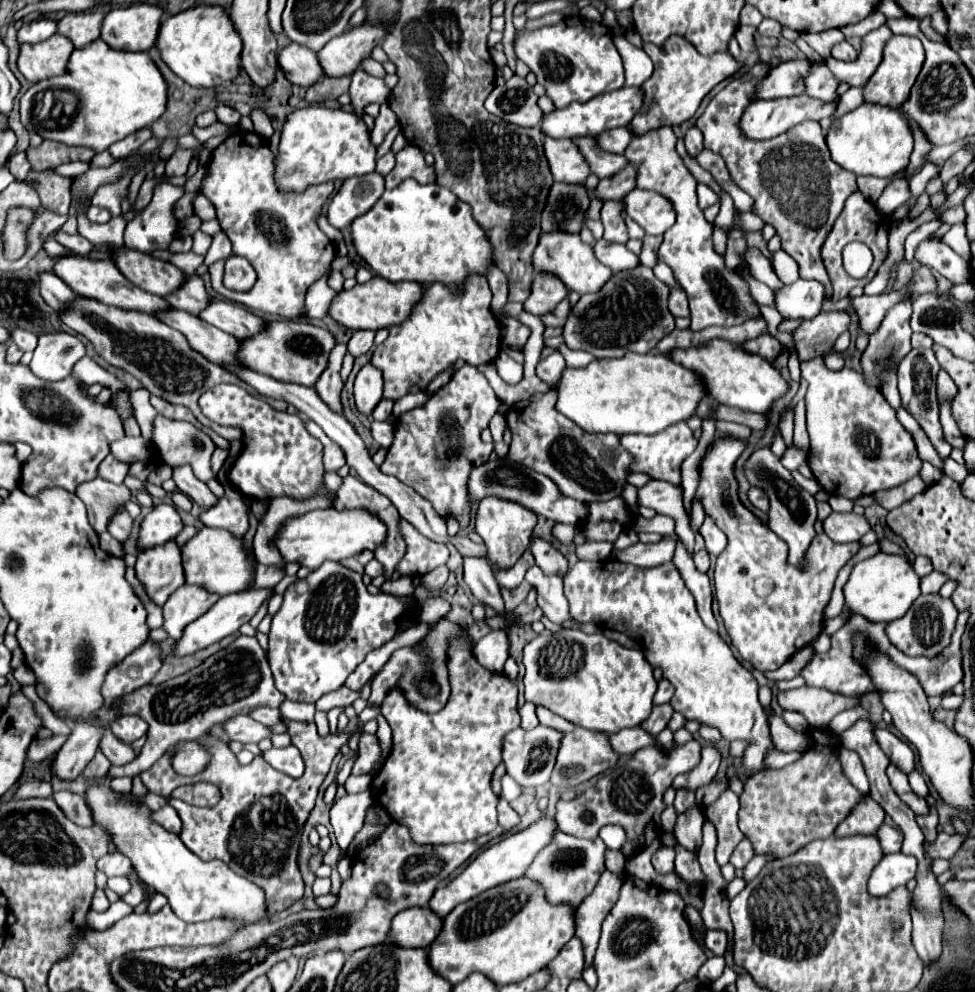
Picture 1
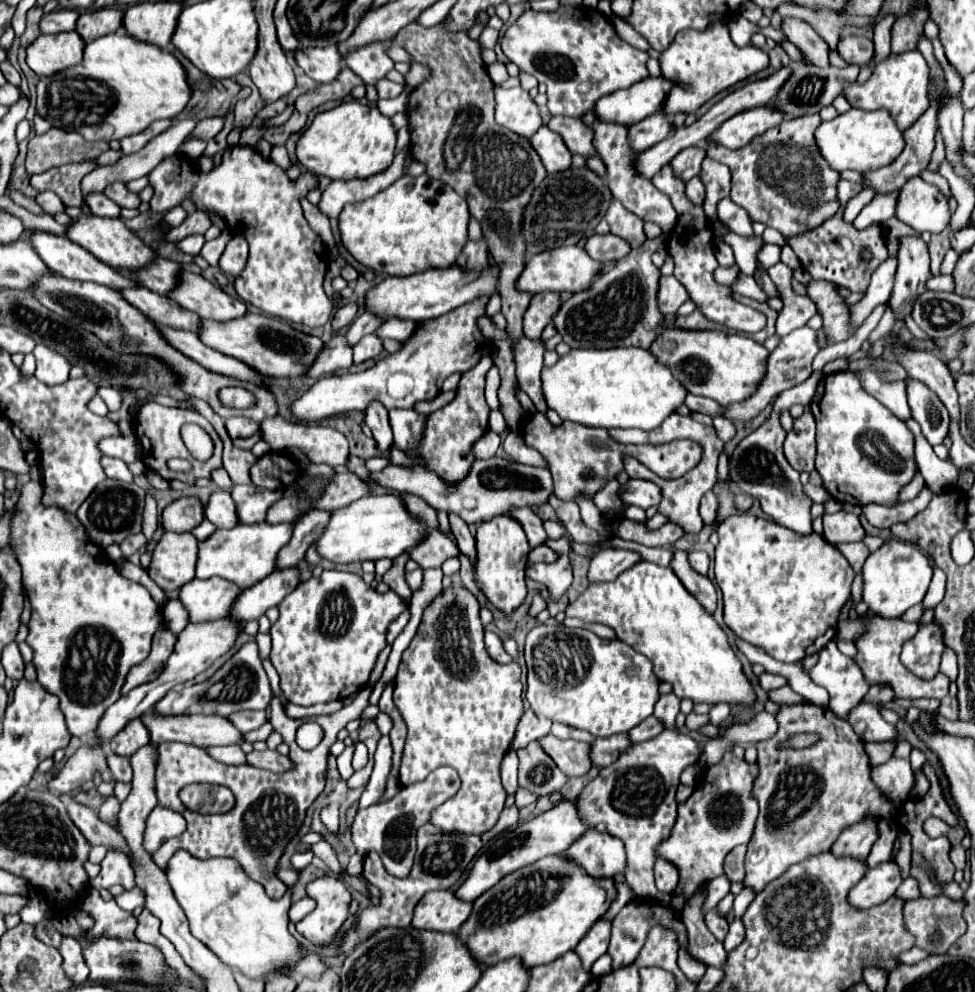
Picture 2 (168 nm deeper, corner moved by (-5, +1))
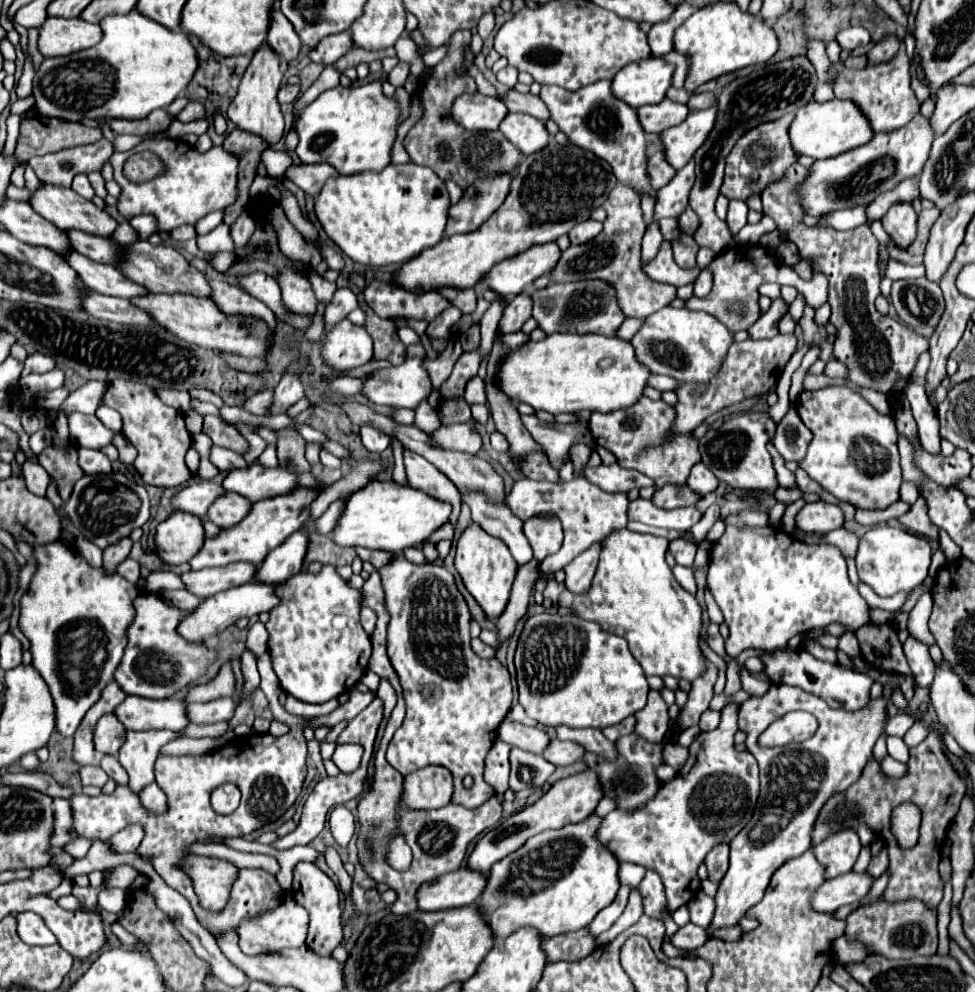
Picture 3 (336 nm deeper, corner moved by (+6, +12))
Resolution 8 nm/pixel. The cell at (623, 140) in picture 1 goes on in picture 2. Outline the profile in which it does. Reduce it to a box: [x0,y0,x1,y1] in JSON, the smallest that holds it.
[629,113,673,153]

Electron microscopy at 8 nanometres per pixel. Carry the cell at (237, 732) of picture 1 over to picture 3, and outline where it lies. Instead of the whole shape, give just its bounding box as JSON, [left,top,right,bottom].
[114,696,188,730]

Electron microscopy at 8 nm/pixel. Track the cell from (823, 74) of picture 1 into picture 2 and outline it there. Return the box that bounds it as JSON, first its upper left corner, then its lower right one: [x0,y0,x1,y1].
[783,19,829,67]

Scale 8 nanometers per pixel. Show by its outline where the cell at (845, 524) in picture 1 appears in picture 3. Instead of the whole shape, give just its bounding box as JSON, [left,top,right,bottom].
[796,502,844,532]

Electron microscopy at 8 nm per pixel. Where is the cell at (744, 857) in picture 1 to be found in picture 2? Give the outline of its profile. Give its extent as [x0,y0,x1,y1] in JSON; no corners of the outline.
[725,845,745,883]

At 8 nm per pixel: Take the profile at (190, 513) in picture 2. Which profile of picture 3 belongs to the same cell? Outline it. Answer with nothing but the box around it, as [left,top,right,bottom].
[172,480,224,518]

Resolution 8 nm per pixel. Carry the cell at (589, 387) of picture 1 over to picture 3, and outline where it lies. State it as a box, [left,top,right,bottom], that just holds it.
[494,334,650,414]

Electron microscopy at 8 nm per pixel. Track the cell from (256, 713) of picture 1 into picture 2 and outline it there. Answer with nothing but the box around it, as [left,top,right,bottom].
[229,709,267,733]

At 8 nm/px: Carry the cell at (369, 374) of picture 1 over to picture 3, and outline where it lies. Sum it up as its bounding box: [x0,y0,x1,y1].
[360,426,390,452]

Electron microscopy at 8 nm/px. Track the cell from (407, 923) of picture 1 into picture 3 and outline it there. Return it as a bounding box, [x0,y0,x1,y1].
[416,868,488,912]

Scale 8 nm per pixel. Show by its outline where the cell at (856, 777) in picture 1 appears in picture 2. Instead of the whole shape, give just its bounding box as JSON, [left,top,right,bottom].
[871,759,915,807]

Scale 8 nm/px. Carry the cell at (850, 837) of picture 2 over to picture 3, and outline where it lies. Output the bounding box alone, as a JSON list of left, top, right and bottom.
[814,830,860,878]

